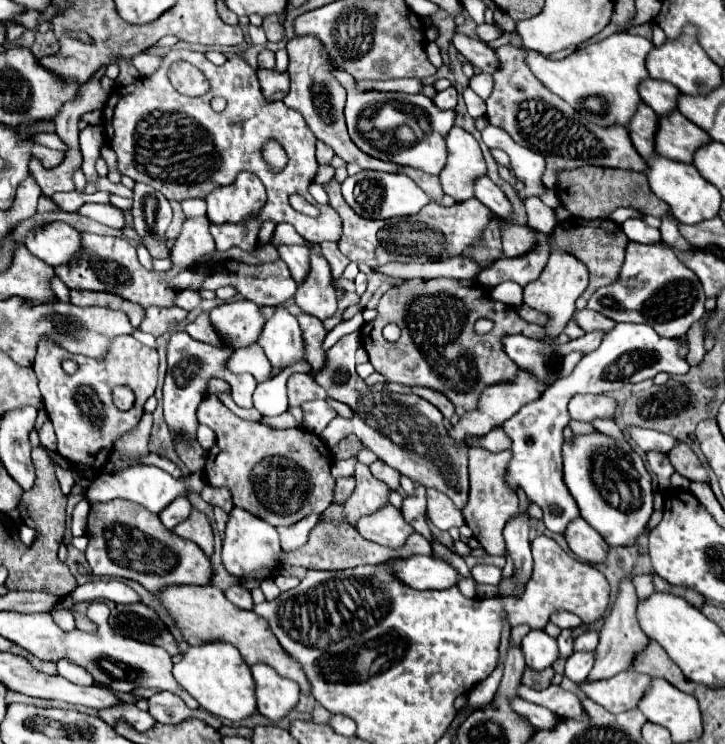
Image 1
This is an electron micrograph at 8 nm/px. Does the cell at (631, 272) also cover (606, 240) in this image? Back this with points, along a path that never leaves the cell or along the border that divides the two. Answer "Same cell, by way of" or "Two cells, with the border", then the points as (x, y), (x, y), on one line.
Two cells, with the border (586, 307), (589, 298), (599, 288), (609, 286), (609, 284), (618, 279), (621, 268), (625, 263), (625, 248), (628, 241)

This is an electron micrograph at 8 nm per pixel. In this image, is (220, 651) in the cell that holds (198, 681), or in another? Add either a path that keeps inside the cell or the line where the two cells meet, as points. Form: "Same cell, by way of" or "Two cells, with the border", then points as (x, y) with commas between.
Same cell, by way of (215, 668)

